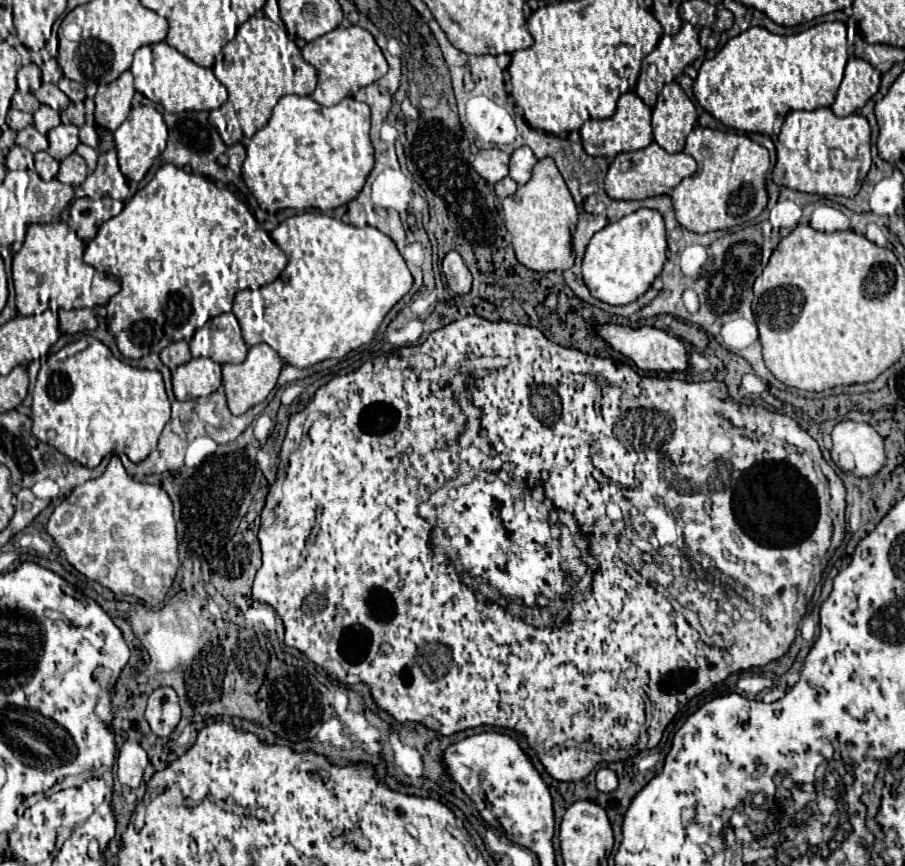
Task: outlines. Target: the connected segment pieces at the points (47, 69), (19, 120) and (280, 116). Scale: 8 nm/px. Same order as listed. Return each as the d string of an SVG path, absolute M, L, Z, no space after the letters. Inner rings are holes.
M52 58L45 62L40 69L42 82L45 83L57 84L63 76L63 72L59 67L56 58Z
M10 108L6 122L12 130L16 130L16 132L18 132L18 130L22 130L22 128L26 128L26 126L30 126L30 124L32 124L32 114Z
M282 96L274 106L268 124L246 142L246 152L248 156L242 164L242 178L246 174L246 186L262 210L278 212L294 208L330 212L358 196L374 166L374 148L370 144L370 108L364 102L356 102L352 96L330 108L320 106L310 96Z

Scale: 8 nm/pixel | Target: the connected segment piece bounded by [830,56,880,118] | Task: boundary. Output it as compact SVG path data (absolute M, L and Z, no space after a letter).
M850 58L846 64L844 80L838 88L838 96L830 106L836 116L848 116L864 108L864 104L878 92L880 88L880 72L872 68L862 58Z

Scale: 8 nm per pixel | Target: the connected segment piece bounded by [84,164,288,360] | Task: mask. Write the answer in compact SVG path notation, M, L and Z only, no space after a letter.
M164 164L164 166L154 174L154 178L152 178L142 190L138 190L138 192L132 196L132 200L124 206L124 210L122 210L118 216L110 218L108 222L104 222L104 224L98 228L96 238L90 240L88 246L86 246L86 250L84 250L84 262L90 264L90 266L94 266L96 270L100 270L100 272L104 272L104 274L112 274L112 276L116 276L116 278L120 280L122 292L118 292L116 296L112 296L110 302L108 302L108 312L112 312L110 318L108 318L108 330L110 330L110 334L116 338L116 344L118 344L118 350L122 352L122 356L132 358L132 360L138 360L138 358L144 358L144 356L156 352L156 350L164 350L170 342L178 342L178 340L190 342L192 336L194 336L194 332L196 332L196 328L198 328L198 314L200 314L202 310L208 312L208 308L210 308L210 318L228 312L228 310L232 308L236 292L246 290L246 288L258 290L260 286L274 282L274 280L282 274L282 270L286 268L288 258L286 258L286 254L274 244L274 240L270 238L270 234L260 228L260 224L256 222L256 218L252 216L252 212L246 208L246 204L240 202L230 190L218 188L214 182L210 182L210 180L208 180L206 176L202 176L202 174L186 172L183 168L176 168L174 164Z

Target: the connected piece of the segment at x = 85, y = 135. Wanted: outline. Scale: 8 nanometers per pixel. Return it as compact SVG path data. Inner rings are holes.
M84 124L84 126L80 128L80 142L88 144L88 146L92 146L92 148L98 148L98 128Z

